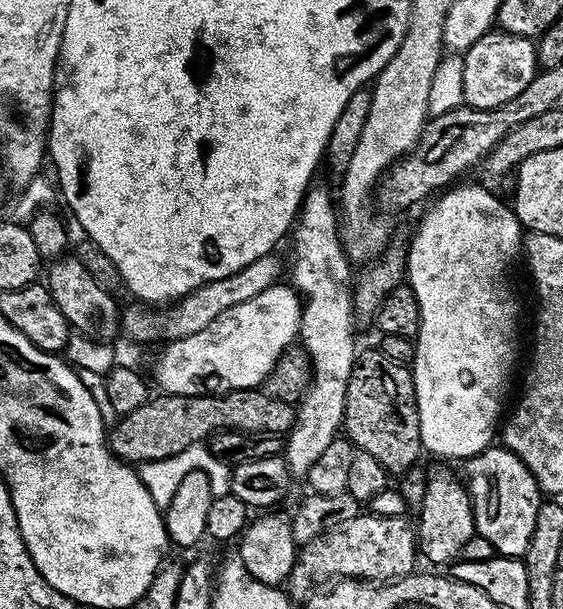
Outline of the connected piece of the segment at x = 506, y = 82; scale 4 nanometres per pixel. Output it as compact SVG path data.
M493 30L488 32L474 46L463 53L462 90L464 104L469 108L493 108L502 106L502 102L510 102L535 78L538 65L536 63L535 43L527 36L515 36L509 32Z

